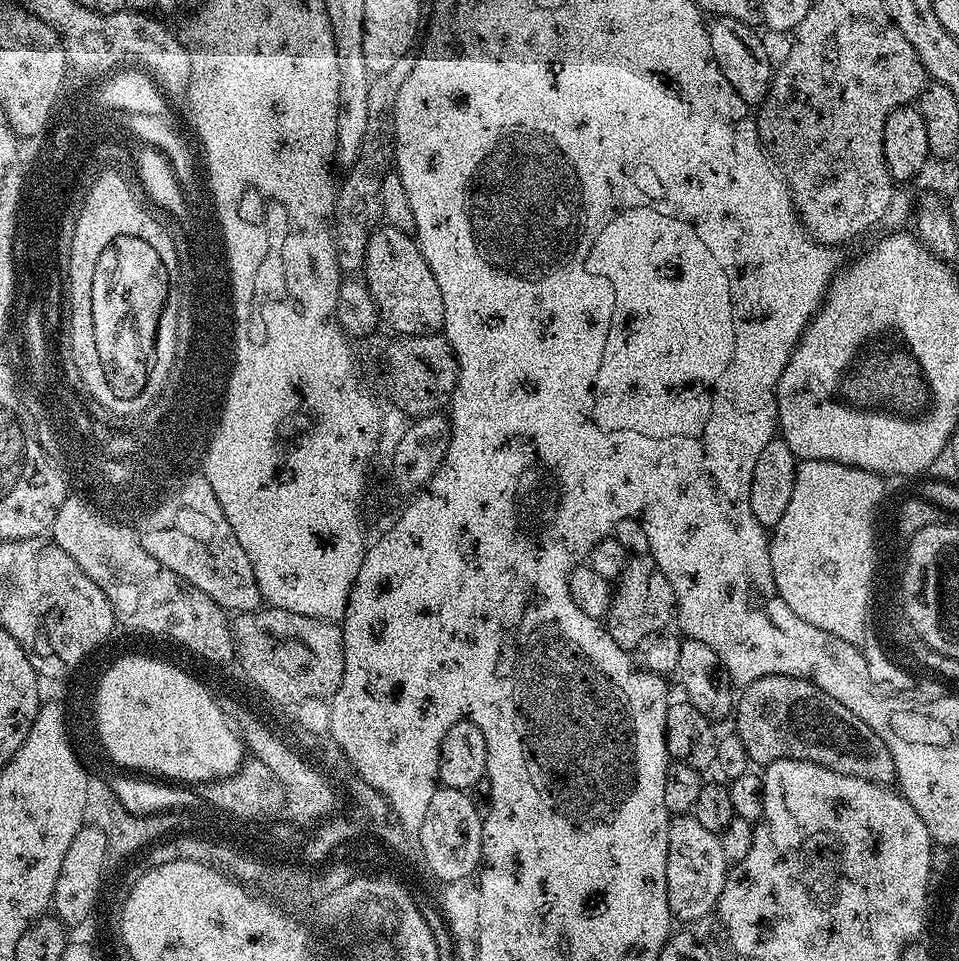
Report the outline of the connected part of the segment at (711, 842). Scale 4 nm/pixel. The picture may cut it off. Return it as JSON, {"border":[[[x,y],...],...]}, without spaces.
{"border":[[[676,814],[669,819],[666,886],[668,905],[677,921],[700,920],[719,905],[729,867],[717,833],[706,830],[691,814]]]}

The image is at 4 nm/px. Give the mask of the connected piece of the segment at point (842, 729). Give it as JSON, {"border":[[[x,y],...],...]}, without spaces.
{"border":[[[763,676],[752,684],[743,685],[741,692],[744,693],[741,696],[739,693],[734,704],[734,734],[742,742],[742,746],[746,746],[746,754],[753,765],[767,766],[775,760],[805,760],[818,766],[826,766],[826,770],[834,770],[838,774],[862,778],[875,784],[887,786],[890,782],[894,758],[886,742],[882,742],[882,738],[878,738],[878,734],[874,734],[874,730],[870,730],[866,722],[850,714],[850,710],[846,710],[842,702],[834,702],[830,694],[826,694],[810,681],[797,676]]]}

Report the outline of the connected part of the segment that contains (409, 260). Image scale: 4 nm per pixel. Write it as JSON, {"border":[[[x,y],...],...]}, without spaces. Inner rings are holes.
{"border":[[[380,226],[368,236],[364,248],[364,276],[368,293],[376,304],[381,321],[396,331],[400,336],[435,336],[444,330],[444,307],[442,306],[442,290],[438,290],[438,282],[420,253],[420,245],[409,233]]]}

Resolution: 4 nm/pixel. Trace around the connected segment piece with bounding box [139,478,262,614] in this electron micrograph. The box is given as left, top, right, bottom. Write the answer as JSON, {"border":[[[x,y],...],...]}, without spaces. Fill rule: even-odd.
{"border":[[[208,479],[187,483],[178,494],[180,501],[176,506],[166,505],[147,513],[144,532],[139,533],[140,545],[150,555],[158,554],[166,570],[174,570],[174,574],[202,590],[218,607],[232,614],[256,611],[261,607],[262,597],[254,578],[254,566],[242,554],[242,542],[234,542],[236,535],[230,534],[232,527],[226,526],[226,514]]]}

